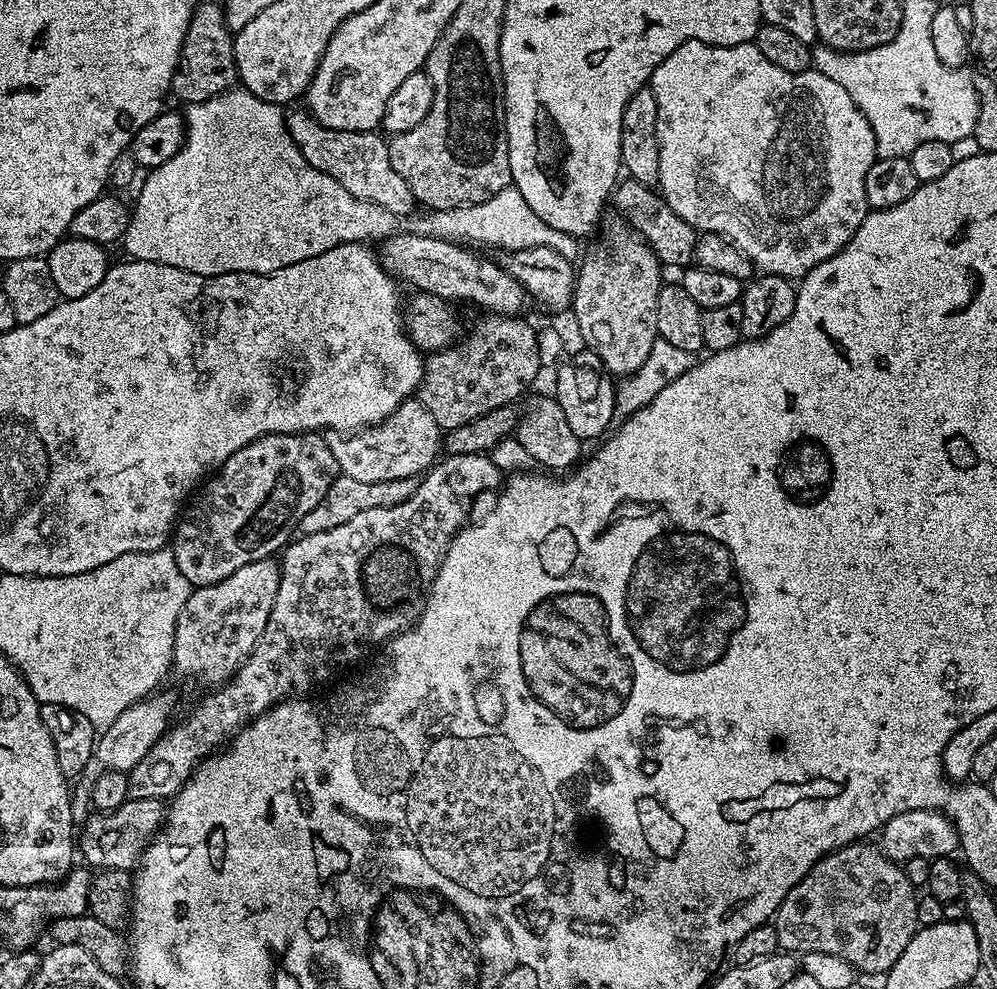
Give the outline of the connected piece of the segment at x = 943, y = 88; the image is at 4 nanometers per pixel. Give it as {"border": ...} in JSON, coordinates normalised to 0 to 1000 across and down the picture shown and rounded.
{"border":[[[911,26],[904,27],[902,36],[899,39],[889,42],[880,49],[874,49],[868,53],[845,53],[838,49],[828,49],[818,47],[814,49],[814,63],[817,72],[828,75],[828,79],[837,79],[837,83],[841,83],[841,87],[845,87],[845,91],[849,91],[849,95],[853,95],[853,99],[857,99],[857,103],[873,103],[873,127],[879,137],[879,157],[882,160],[901,160],[902,158],[911,159],[921,148],[925,148],[925,144],[949,144],[950,146],[959,148],[962,147],[962,142],[967,142],[976,137],[979,132],[979,120],[981,119],[981,111],[983,110],[983,97],[979,93],[979,83],[976,74],[967,72],[963,67],[952,67],[947,65],[941,55],[937,55],[937,47],[933,42],[933,34],[929,30],[923,30],[915,36],[915,32]]]}

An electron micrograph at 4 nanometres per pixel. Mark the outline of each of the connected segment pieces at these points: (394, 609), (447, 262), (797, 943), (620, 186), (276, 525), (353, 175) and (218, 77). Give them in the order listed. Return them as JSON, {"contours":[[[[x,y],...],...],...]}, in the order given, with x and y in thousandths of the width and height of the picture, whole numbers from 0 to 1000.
{"contours":[[[[483,457],[446,460],[445,469],[443,465],[424,478],[415,499],[407,504],[407,508],[399,508],[399,512],[383,512],[379,516],[363,516],[363,520],[355,520],[355,524],[351,524],[351,528],[343,528],[343,532],[294,545],[279,566],[279,601],[275,605],[275,617],[271,617],[267,637],[263,637],[263,645],[259,645],[247,669],[232,686],[210,699],[213,701],[203,705],[197,717],[182,732],[174,731],[160,748],[150,754],[146,766],[142,766],[138,775],[128,782],[129,806],[168,810],[183,799],[203,768],[208,768],[218,757],[228,753],[252,728],[283,708],[309,702],[320,688],[332,681],[333,675],[347,670],[353,659],[369,655],[372,651],[384,652],[400,639],[413,634],[421,626],[427,600],[433,594],[451,548],[470,529],[473,509],[484,497],[503,492],[502,473],[493,463]]],[[[398,233],[380,244],[381,268],[398,284],[414,287],[417,295],[430,295],[444,303],[466,303],[478,307],[489,317],[522,320],[528,296],[526,290],[497,264],[476,259],[464,246],[442,243],[440,239],[420,239],[408,233]]],[[[860,851],[849,857],[841,857],[813,878],[788,904],[782,913],[782,919],[776,927],[776,937],[780,944],[782,959],[790,965],[819,963],[835,965],[837,969],[845,969],[860,984],[890,984],[905,961],[909,961],[909,952],[920,940],[919,913],[920,899],[909,888],[906,877],[900,871],[891,869],[882,856],[871,854],[871,851]]],[[[626,180],[619,185],[612,202],[615,207],[618,205],[619,212],[623,214],[619,215],[624,219],[626,225],[654,250],[663,268],[670,270],[671,267],[672,270],[682,273],[695,266],[700,236],[684,220],[680,220],[680,216],[676,216],[676,212],[672,212],[672,208],[661,193],[655,192],[651,187],[639,182]]],[[[280,437],[279,439],[264,441],[247,451],[243,451],[243,455],[231,459],[231,463],[227,463],[225,470],[217,474],[212,484],[200,494],[199,501],[184,515],[183,521],[178,525],[171,547],[175,568],[179,568],[179,575],[183,576],[183,580],[193,593],[206,595],[215,588],[223,588],[223,584],[231,584],[231,580],[235,580],[235,576],[243,576],[243,572],[251,572],[260,566],[276,563],[294,545],[295,539],[300,535],[303,524],[307,524],[307,520],[311,520],[311,516],[315,516],[315,512],[319,512],[325,507],[325,501],[331,495],[333,486],[337,484],[338,480],[339,474],[335,467],[335,459],[331,459],[331,451],[328,444],[317,437],[292,437],[291,439]]],[[[308,111],[290,112],[287,120],[291,140],[295,140],[299,152],[303,152],[307,164],[311,164],[315,172],[331,176],[331,180],[335,180],[339,188],[351,192],[355,200],[387,208],[387,212],[394,214],[398,220],[408,219],[414,213],[415,201],[411,188],[407,188],[407,184],[403,184],[400,179],[399,172],[391,168],[389,142],[380,132],[331,131],[319,124]]],[[[202,2],[191,18],[185,49],[181,52],[181,66],[173,80],[174,98],[185,101],[186,106],[207,103],[207,99],[229,92],[238,84],[239,74],[235,59],[235,33],[225,21],[225,10],[220,3]]]]}

